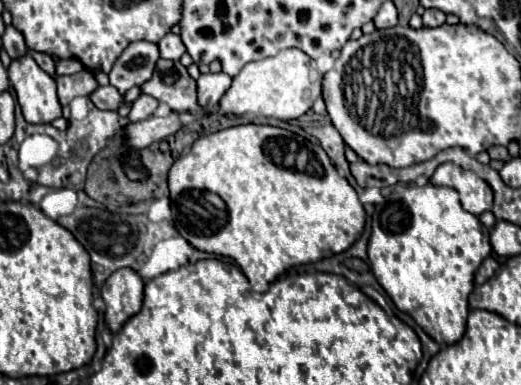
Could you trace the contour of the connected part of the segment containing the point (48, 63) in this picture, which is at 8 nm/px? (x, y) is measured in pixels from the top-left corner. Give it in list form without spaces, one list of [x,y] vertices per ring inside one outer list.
[[[31,52],[31,56],[33,56],[33,60],[35,60],[47,74],[55,76],[55,62],[53,62],[53,58],[51,58],[49,54],[43,54],[43,52]]]

